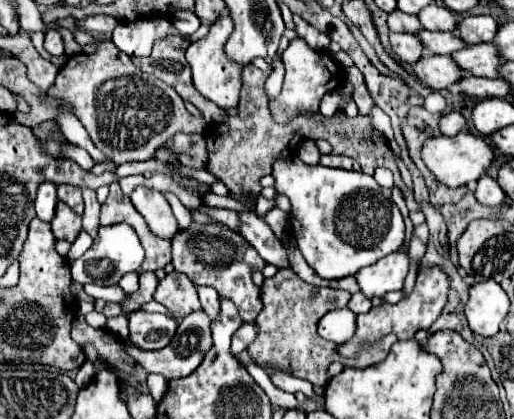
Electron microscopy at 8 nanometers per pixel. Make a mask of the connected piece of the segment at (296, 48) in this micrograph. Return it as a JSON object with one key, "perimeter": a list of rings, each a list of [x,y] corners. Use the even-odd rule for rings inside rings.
{"perimeter":[[[294,38],[290,42],[290,46],[286,48],[286,52],[282,54],[282,62],[286,66],[284,86],[282,86],[280,96],[270,102],[270,108],[274,112],[274,120],[276,122],[288,122],[290,118],[296,116],[298,110],[318,112],[318,104],[320,104],[322,96],[328,94],[328,92],[332,92],[334,88],[338,88],[340,82],[344,80],[344,72],[332,60],[332,56],[326,54],[326,52],[312,50],[302,38]]]}

